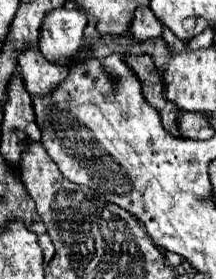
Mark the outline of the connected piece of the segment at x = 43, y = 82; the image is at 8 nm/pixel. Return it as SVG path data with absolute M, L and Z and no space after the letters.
M30 43L20 51L18 69L30 95L52 93L52 89L68 77L68 65L50 63L38 49L38 43Z

